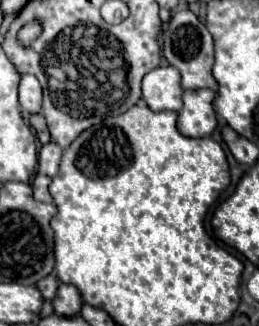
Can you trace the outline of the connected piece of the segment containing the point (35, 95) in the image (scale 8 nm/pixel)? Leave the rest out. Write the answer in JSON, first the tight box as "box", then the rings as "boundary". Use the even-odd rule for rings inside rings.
{"box":[20,74,42,114],"boundary":[[[24,74],[20,82],[20,106],[28,114],[36,114],[42,110],[42,88],[36,76]]]}

